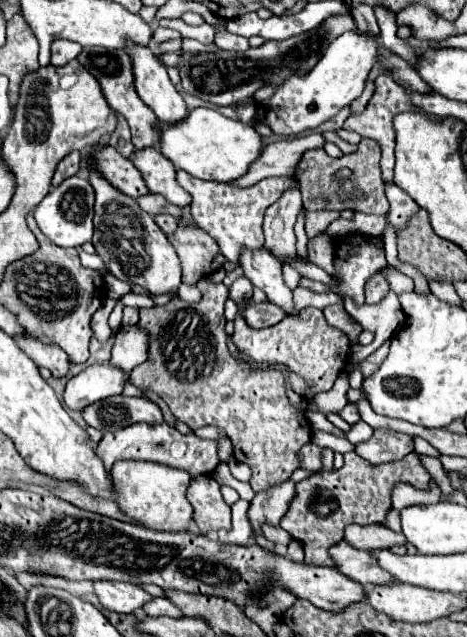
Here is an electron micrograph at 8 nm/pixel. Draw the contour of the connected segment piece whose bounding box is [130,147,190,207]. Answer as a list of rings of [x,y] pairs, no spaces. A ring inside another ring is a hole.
[[[156,147],[136,149],[130,155],[130,161],[142,173],[150,193],[158,193],[178,207],[190,203],[190,195],[176,183],[176,167]]]

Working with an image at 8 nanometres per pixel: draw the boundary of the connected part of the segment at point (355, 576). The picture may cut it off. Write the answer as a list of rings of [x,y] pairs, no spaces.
[[[340,541],[330,547],[332,561],[336,563],[336,569],[342,571],[348,579],[360,583],[360,585],[372,585],[372,583],[392,583],[390,575],[374,563],[374,557],[368,551],[358,551],[350,547],[348,543]]]

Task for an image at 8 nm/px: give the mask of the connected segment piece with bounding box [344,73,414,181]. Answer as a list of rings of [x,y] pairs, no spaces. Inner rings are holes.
[[[388,73],[378,75],[376,81],[374,81],[374,87],[376,87],[374,89],[374,95],[368,101],[366,109],[362,113],[358,113],[358,115],[350,115],[344,121],[344,129],[350,129],[350,131],[356,131],[362,137],[374,139],[382,147],[382,177],[384,177],[384,181],[392,181],[392,169],[394,169],[394,139],[396,139],[394,127],[392,127],[392,119],[394,119],[394,115],[398,115],[402,111],[414,109],[414,103],[410,101],[410,97],[404,91],[404,87],[400,87]]]

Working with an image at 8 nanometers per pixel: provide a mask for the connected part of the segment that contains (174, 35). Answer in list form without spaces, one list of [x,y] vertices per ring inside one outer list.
[[[156,27],[154,35],[152,35],[152,43],[162,43],[166,39],[180,39],[180,33],[168,27]]]

